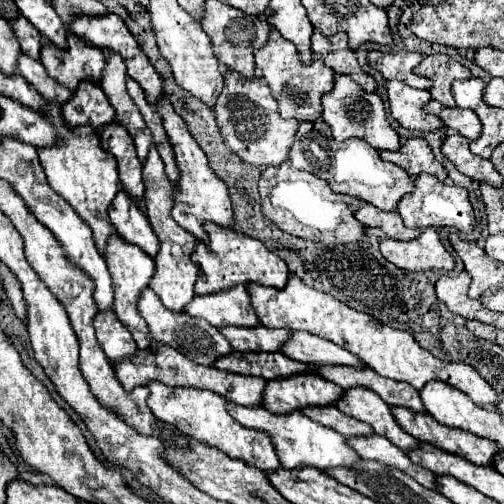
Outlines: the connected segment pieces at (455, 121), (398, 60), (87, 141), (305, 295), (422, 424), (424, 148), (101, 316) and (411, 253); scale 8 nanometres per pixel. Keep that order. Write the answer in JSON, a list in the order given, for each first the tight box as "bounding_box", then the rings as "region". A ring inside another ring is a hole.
[{"bounding_box":[425,100,481,140],"region":[[[431,100],[431,102],[425,104],[425,112],[439,116],[447,128],[459,132],[461,136],[465,136],[469,140],[475,140],[479,136],[479,132],[481,132],[479,118],[471,110],[463,110],[463,108],[457,108],[457,106],[447,108],[447,106]]]},{"bounding_box":[367,52,431,90],"region":[[[367,52],[367,62],[371,64],[371,68],[381,72],[385,80],[403,80],[409,86],[427,90],[431,88],[431,80],[413,74],[413,68],[415,64],[419,64],[419,60],[423,60],[423,56],[417,52]]]},{"bounding_box":[37,104,119,254],"region":[[[51,104],[51,108],[55,108],[53,124],[59,126],[59,132],[63,132],[63,136],[67,136],[67,144],[59,144],[59,148],[39,148],[37,152],[41,166],[51,188],[63,200],[67,200],[73,210],[91,226],[95,246],[99,254],[105,254],[107,240],[115,234],[115,226],[107,216],[107,210],[119,192],[119,172],[115,168],[115,158],[111,158],[111,154],[101,148],[97,132],[91,132],[91,128],[75,128],[75,132],[71,132],[63,124],[63,120],[59,120],[61,108],[57,104]]]},{"bounding_box":[247,276,499,408],"region":[[[293,276],[287,282],[287,288],[267,288],[267,286],[247,286],[251,294],[251,304],[259,316],[259,322],[267,328],[287,328],[287,330],[305,330],[319,338],[331,340],[337,346],[347,348],[355,356],[359,356],[369,368],[373,368],[377,374],[401,382],[409,382],[417,390],[421,390],[427,382],[441,380],[463,394],[471,396],[475,404],[483,408],[495,408],[499,404],[499,394],[493,390],[493,386],[487,384],[487,380],[473,368],[459,362],[443,362],[435,358],[431,352],[423,350],[417,340],[407,330],[397,330],[391,326],[381,324],[373,316],[365,312],[357,312],[343,302],[335,300],[333,296],[313,290],[305,286],[297,276]]]},{"bounding_box":[393,408,501,466],"region":[[[393,408],[393,416],[397,418],[399,426],[419,442],[431,444],[449,454],[457,454],[477,466],[491,466],[495,456],[501,454],[501,448],[495,442],[463,430],[441,426],[429,414],[417,414],[407,408]]]},{"bounding_box":[379,136,447,180],"region":[[[415,136],[409,138],[401,144],[399,152],[391,152],[391,150],[381,150],[379,156],[383,160],[389,160],[393,164],[399,164],[403,170],[407,170],[409,176],[417,176],[421,172],[433,174],[439,180],[447,178],[447,170],[441,166],[441,162],[437,162],[437,158],[433,156],[429,144],[425,138]]]},{"bounding_box":[93,310,137,364],"region":[[[113,310],[99,312],[95,316],[93,324],[95,324],[95,332],[97,332],[97,340],[101,344],[101,350],[105,352],[105,356],[111,364],[129,360],[137,354],[137,344],[135,344],[131,332],[117,320]]]},{"bounding_box":[381,228,455,272],"region":[[[423,228],[419,238],[407,242],[385,238],[381,240],[381,254],[391,264],[411,272],[429,270],[429,268],[439,268],[449,272],[455,266],[453,256],[445,250],[437,230],[433,228]]]}]

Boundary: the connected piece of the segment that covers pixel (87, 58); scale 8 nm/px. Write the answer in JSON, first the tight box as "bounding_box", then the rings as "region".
{"bounding_box":[41,34,107,92],"region":[[[73,34],[67,42],[67,50],[59,50],[51,42],[43,44],[41,62],[49,76],[65,88],[69,88],[71,92],[77,92],[77,86],[83,80],[99,84],[103,68],[107,64],[105,54],[97,48],[91,48],[89,44],[83,44],[83,40],[79,40]]]}

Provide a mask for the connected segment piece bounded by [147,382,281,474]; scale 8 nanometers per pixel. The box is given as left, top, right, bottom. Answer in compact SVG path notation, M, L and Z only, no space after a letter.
M151 382L147 388L151 390L147 404L159 420L179 428L183 434L187 434L195 440L201 440L203 444L209 444L213 448L223 448L223 452L227 456L243 460L247 466L259 468L265 474L281 468L281 462L275 454L275 446L271 442L271 436L267 432L241 426L229 414L227 400L221 398L219 394L213 394L213 392L207 392L207 390L197 390L197 388L195 390L193 388L187 388L187 390L185 388L169 388L161 382Z

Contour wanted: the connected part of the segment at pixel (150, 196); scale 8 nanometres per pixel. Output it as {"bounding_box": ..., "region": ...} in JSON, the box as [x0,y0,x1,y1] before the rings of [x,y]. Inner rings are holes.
{"bounding_box":[143,146,199,312],"region":[[[155,146],[149,152],[147,158],[147,166],[143,166],[143,182],[145,182],[145,212],[147,218],[161,242],[161,250],[155,256],[155,276],[149,284],[149,288],[159,296],[159,300],[171,310],[171,312],[185,312],[185,306],[195,298],[195,282],[199,276],[199,268],[191,262],[191,254],[195,250],[197,238],[193,234],[189,234],[187,230],[183,230],[173,218],[171,218],[171,210],[175,206],[173,200],[173,186],[165,176],[163,170],[163,160],[157,154]]]}

